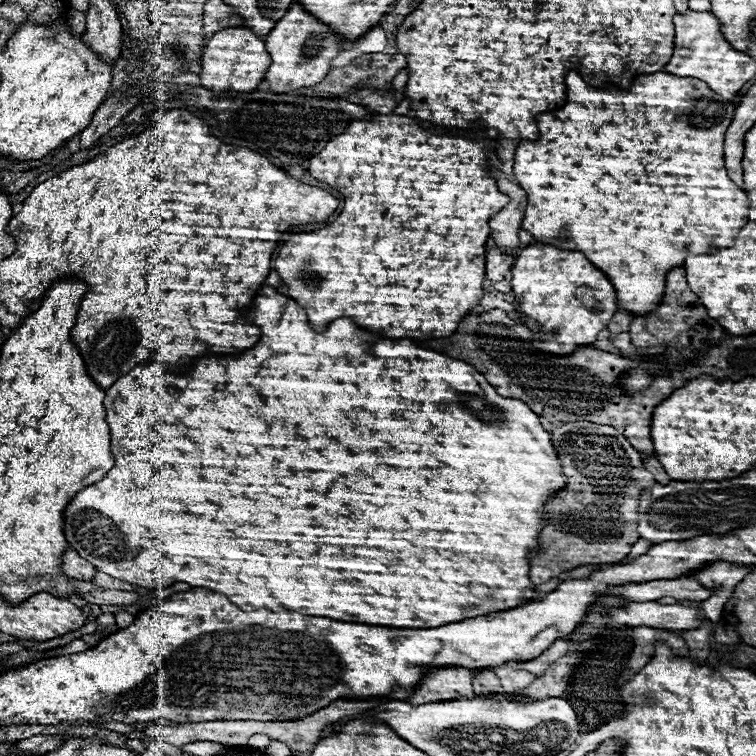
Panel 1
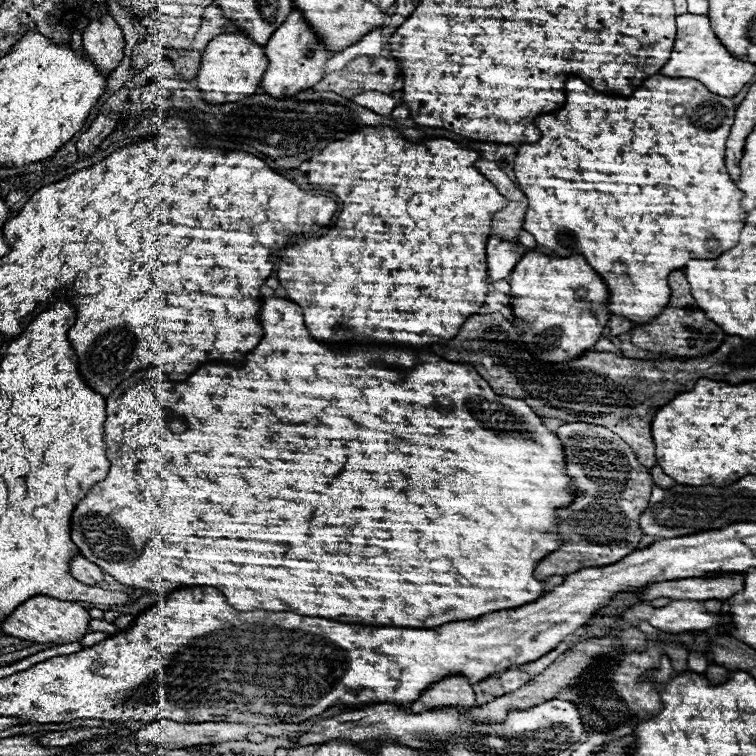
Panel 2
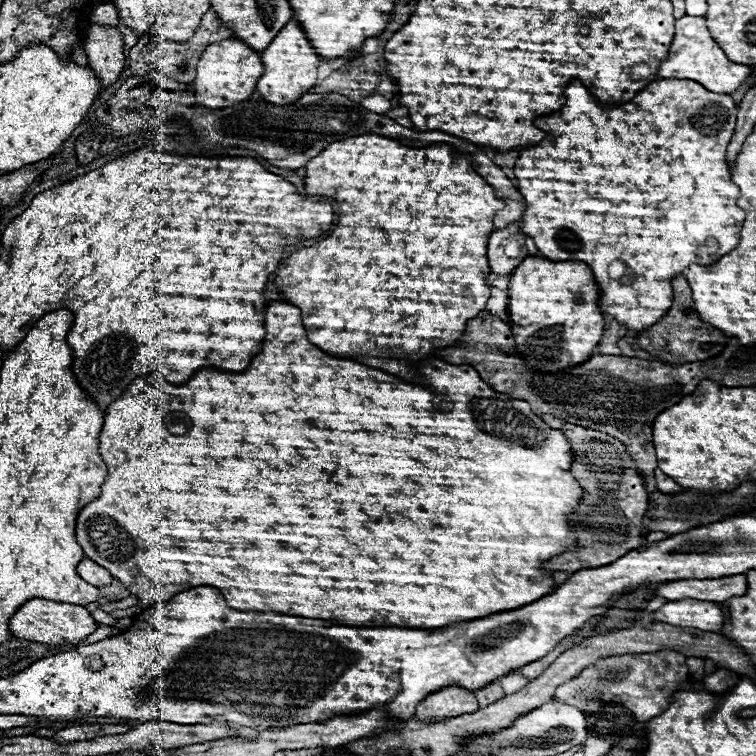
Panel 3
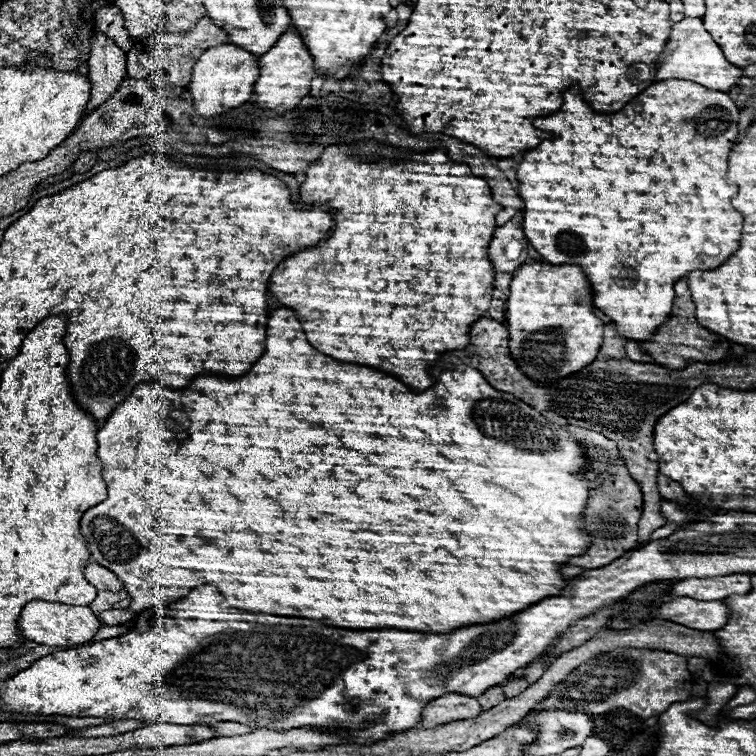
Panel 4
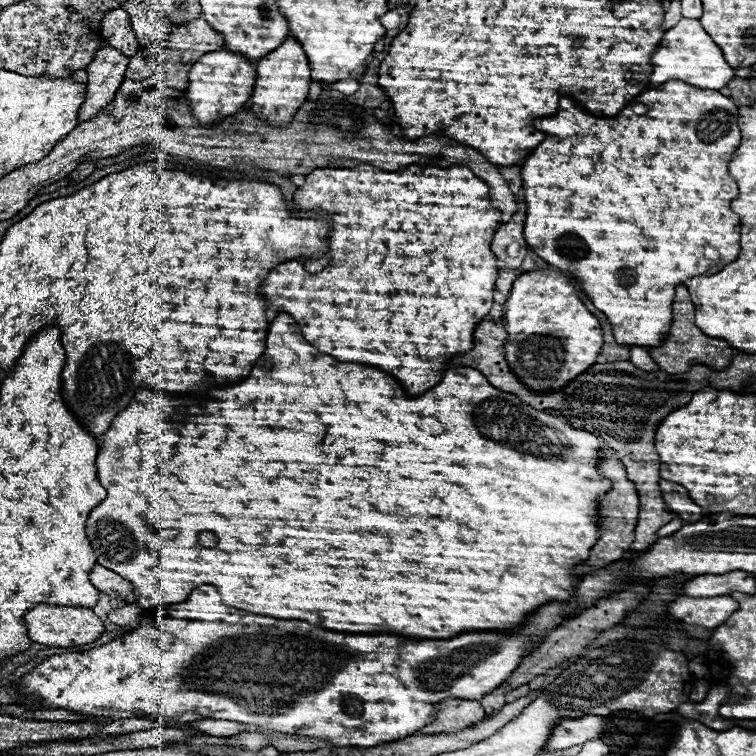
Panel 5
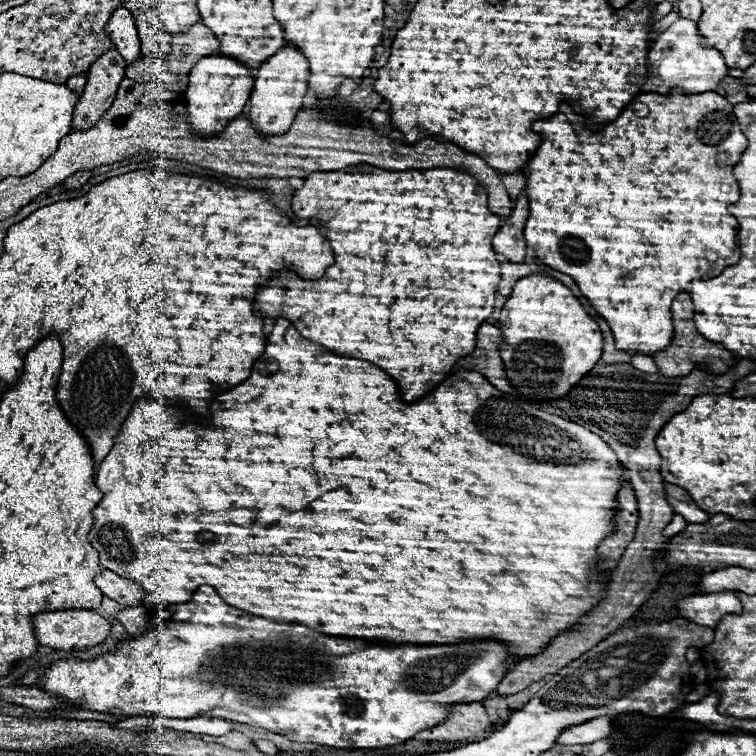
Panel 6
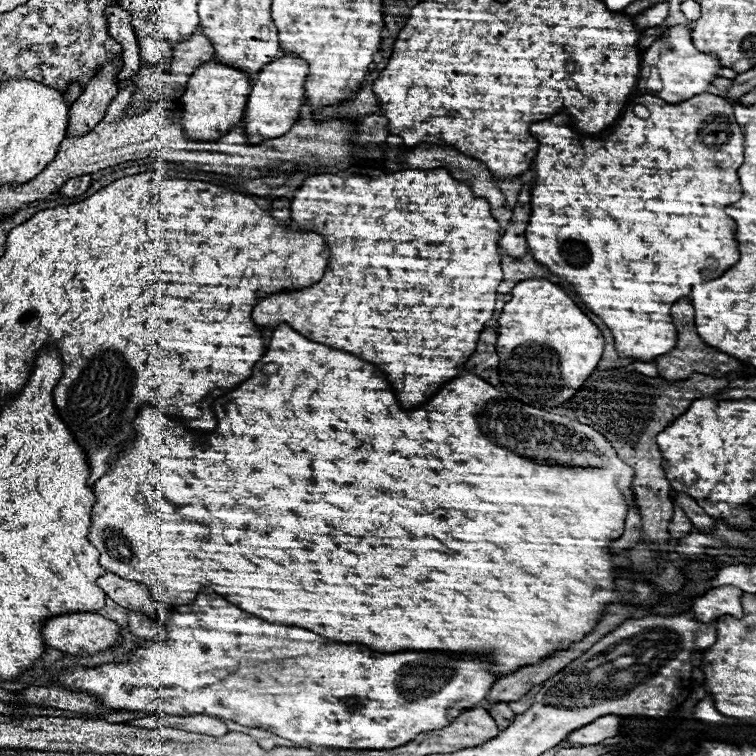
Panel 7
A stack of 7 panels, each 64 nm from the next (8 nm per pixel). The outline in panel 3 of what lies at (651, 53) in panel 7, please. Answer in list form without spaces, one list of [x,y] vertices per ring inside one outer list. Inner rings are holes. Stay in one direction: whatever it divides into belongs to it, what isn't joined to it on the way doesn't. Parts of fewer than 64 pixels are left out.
[[[684,16],[676,20],[676,32],[672,46],[668,50],[668,58],[662,60],[658,68],[658,78],[680,78],[680,80],[694,80],[702,84],[710,92],[718,94],[732,94],[738,86],[750,78],[750,66],[730,62],[722,48],[712,40],[710,32],[706,30],[706,20],[702,16]]]

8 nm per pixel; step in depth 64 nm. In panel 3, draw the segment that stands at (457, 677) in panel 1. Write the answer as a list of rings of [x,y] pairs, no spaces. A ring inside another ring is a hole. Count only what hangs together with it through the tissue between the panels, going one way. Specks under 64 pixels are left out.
[[[448,686],[430,694],[416,706],[416,720],[420,722],[440,722],[446,718],[456,718],[468,712],[476,712],[476,696],[464,688]]]

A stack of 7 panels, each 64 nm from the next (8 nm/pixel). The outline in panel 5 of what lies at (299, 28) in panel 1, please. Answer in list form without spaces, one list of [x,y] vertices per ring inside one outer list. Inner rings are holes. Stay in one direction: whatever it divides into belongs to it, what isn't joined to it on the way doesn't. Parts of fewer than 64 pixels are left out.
[[[286,38],[282,46],[278,46],[274,52],[264,56],[258,62],[258,78],[254,86],[254,94],[250,98],[250,108],[256,114],[258,120],[274,126],[286,126],[290,124],[292,116],[296,114],[296,108],[304,104],[308,96],[308,86],[310,86],[310,64],[308,58],[294,38]]]

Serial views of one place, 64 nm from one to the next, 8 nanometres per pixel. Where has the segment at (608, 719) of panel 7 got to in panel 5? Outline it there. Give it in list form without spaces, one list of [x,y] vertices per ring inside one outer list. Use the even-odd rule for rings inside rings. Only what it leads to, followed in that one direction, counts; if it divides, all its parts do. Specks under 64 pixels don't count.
[[[584,716],[578,720],[562,720],[554,730],[546,744],[546,750],[566,750],[576,744],[584,744],[588,740],[600,738],[604,732],[602,716]]]

